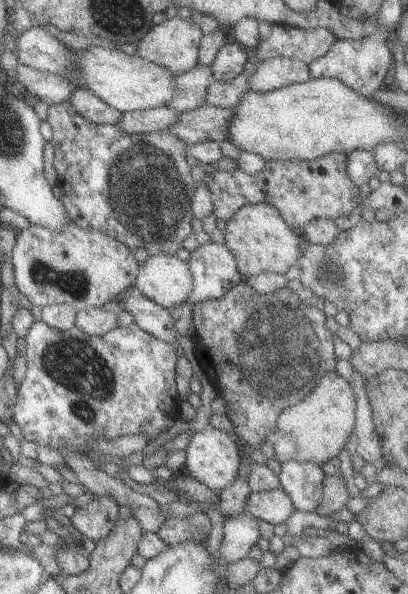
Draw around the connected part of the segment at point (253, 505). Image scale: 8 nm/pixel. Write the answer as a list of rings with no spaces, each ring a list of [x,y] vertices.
[[[278,487],[267,491],[250,492],[245,499],[244,511],[255,519],[267,521],[274,526],[284,523],[294,509],[287,494]]]

